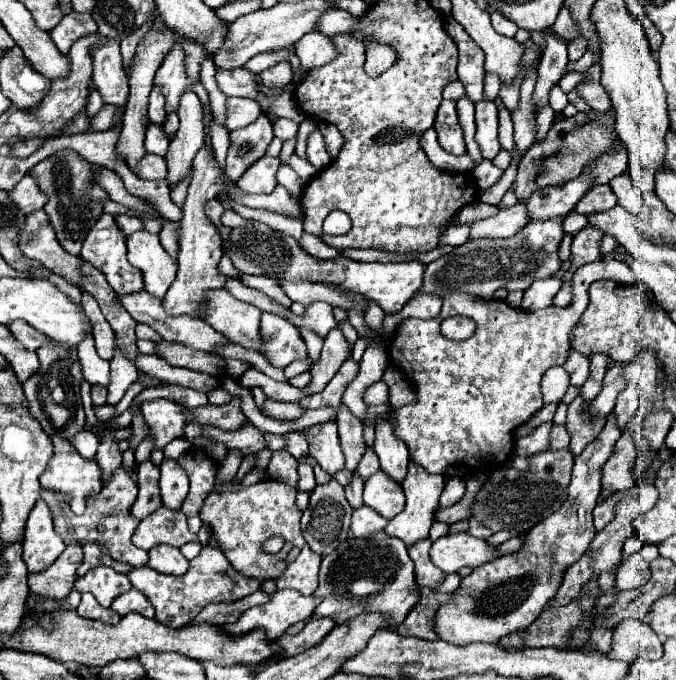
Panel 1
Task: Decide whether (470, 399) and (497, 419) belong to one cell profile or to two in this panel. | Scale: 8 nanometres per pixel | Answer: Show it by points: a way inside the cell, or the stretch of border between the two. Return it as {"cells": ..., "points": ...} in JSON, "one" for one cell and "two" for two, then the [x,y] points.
{"cells":"one","points":[[480,417]]}

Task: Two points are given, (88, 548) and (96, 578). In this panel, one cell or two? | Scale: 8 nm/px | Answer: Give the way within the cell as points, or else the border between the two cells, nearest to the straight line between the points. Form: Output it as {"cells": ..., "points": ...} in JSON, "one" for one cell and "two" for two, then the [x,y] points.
{"cells":"two","points":[[77,578],[84,577],[91,569],[94,569],[97,565],[108,565],[113,567],[113,569],[116,569],[118,572],[128,574]]}

